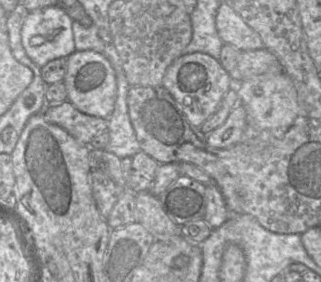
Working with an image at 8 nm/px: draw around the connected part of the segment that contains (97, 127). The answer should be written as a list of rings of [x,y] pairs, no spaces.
[[[70,101],[47,104],[43,114],[48,122],[62,127],[82,144],[90,144],[96,135],[108,128],[108,119],[85,114]]]

